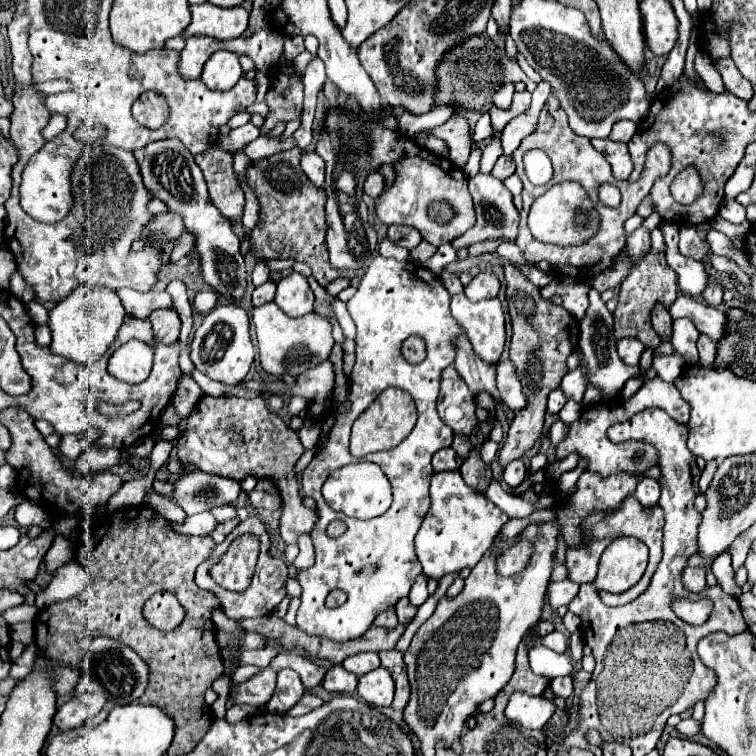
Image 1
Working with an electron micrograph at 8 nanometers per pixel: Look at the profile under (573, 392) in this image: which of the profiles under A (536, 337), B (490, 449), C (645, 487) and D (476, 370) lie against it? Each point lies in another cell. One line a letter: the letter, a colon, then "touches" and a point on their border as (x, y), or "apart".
A: touches (561, 378)
B: apart
C: apart
D: apart

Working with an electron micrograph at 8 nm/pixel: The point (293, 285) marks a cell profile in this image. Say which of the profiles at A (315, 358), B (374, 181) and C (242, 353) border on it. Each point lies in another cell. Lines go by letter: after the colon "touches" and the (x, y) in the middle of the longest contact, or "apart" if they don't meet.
A: touches (287, 314)
B: apart
C: apart

